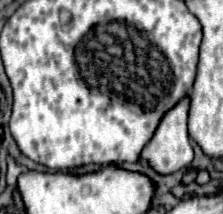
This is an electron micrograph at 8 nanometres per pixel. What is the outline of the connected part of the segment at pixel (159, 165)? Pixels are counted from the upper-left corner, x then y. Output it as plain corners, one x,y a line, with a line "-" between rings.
188,98
180,100
180,104
176,104
176,108
172,108
172,112
164,116
154,138
142,150
140,160
148,162
150,168
162,176
188,168
194,159
194,151
186,130
186,122

